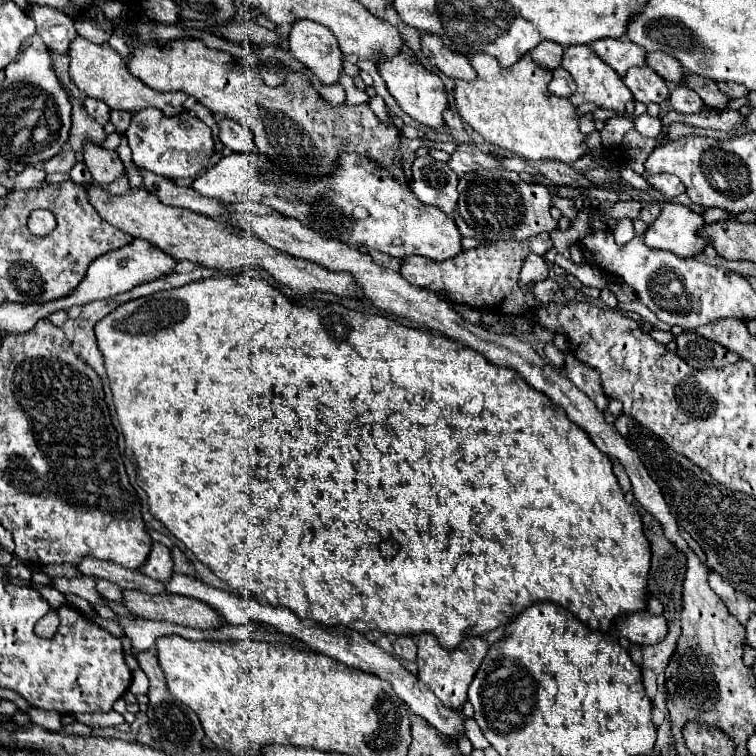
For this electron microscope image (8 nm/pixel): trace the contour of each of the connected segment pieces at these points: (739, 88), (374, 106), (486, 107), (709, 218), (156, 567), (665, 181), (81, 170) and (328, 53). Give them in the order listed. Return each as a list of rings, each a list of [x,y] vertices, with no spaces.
[[[729,82],[729,84],[717,84],[725,94],[729,94],[731,98],[743,98],[743,96],[747,96],[749,94],[749,88],[745,88],[743,84],[733,84],[733,82]]]
[[[375,96],[374,98],[371,98],[369,100],[369,106],[375,115],[379,118],[379,120],[381,120],[381,122],[385,122],[385,124],[391,124],[391,126],[394,126],[389,116],[387,116],[388,110],[384,100],[381,97]]]
[[[471,56],[477,80],[457,80],[453,98],[461,118],[473,126],[487,142],[527,160],[559,160],[573,164],[589,154],[587,136],[579,130],[579,112],[567,98],[549,92],[551,74],[537,66],[531,56],[523,56],[509,72],[493,56]]]
[[[709,208],[705,214],[703,214],[705,222],[711,224],[711,222],[721,222],[721,220],[731,220],[733,216],[729,216],[729,212],[725,210],[719,210],[719,208]]]
[[[153,542],[151,552],[149,552],[145,564],[143,564],[139,570],[141,570],[145,576],[151,576],[151,578],[155,578],[155,580],[165,582],[165,580],[169,580],[169,576],[171,576],[171,564],[173,564],[173,562],[169,560],[169,548],[165,548],[165,546],[159,544],[159,542]]]
[[[665,172],[649,176],[647,182],[649,182],[649,186],[653,186],[655,190],[659,190],[667,198],[673,198],[673,196],[679,196],[679,194],[685,192],[685,186],[681,184],[681,180],[677,180],[677,176],[665,174]]]
[[[77,162],[77,164],[71,168],[71,180],[77,182],[77,184],[87,184],[87,182],[91,182],[91,178],[89,178],[87,168],[85,168],[83,162]]]
[[[297,20],[289,32],[289,52],[311,68],[323,84],[335,84],[341,74],[343,54],[335,36],[313,20]]]

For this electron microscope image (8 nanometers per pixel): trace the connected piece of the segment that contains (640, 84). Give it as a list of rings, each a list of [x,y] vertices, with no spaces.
[[[649,66],[631,68],[623,82],[631,90],[631,94],[637,102],[661,104],[669,98],[665,80],[661,80],[661,76],[657,76],[657,72],[653,72]]]

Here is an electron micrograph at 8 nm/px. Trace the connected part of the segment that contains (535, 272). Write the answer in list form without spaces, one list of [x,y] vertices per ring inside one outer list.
[[[529,254],[523,260],[521,272],[519,272],[519,282],[523,286],[531,286],[531,284],[535,284],[539,280],[545,280],[547,278],[547,272],[549,272],[547,262],[541,256],[537,256],[537,254]]]

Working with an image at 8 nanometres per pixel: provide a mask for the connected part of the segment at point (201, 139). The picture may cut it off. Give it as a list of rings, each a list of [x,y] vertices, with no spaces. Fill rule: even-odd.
[[[157,108],[139,110],[133,114],[125,138],[133,152],[133,162],[139,168],[165,178],[195,178],[201,170],[207,168],[209,158],[215,152],[211,128],[191,112],[165,116]]]

